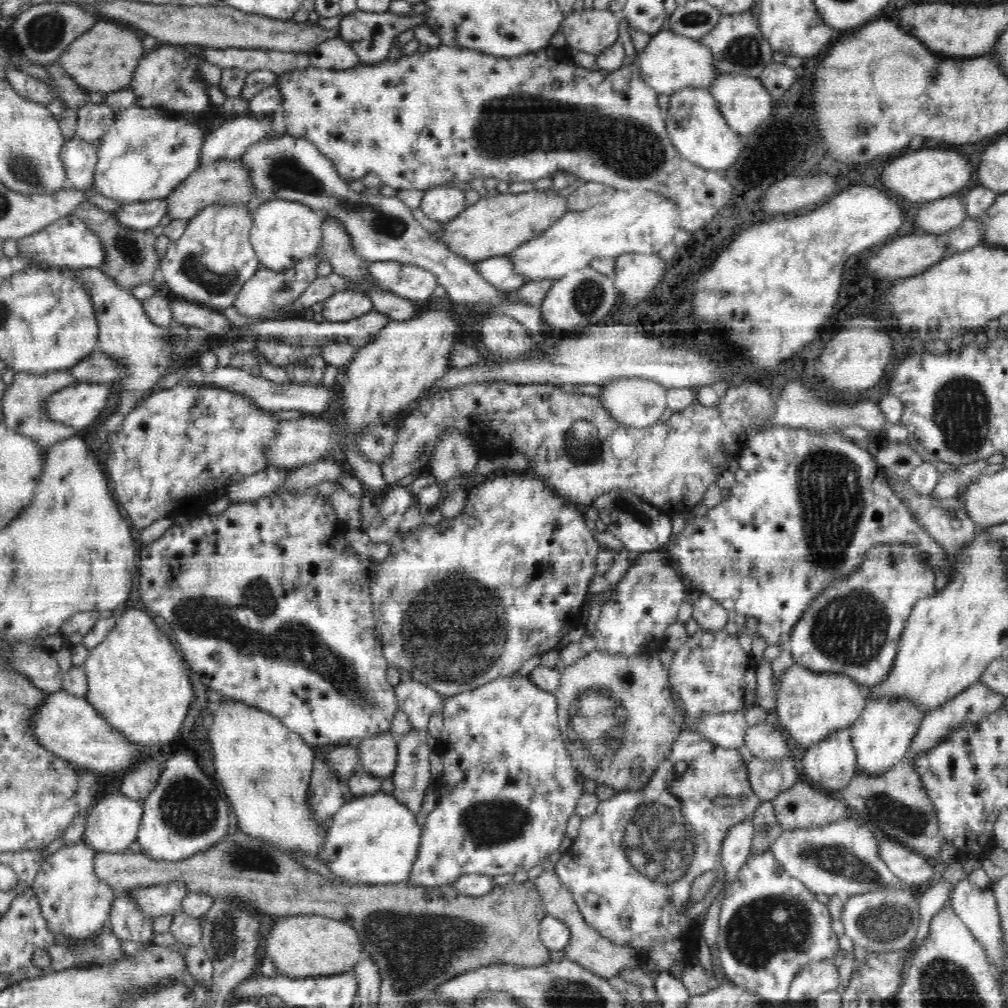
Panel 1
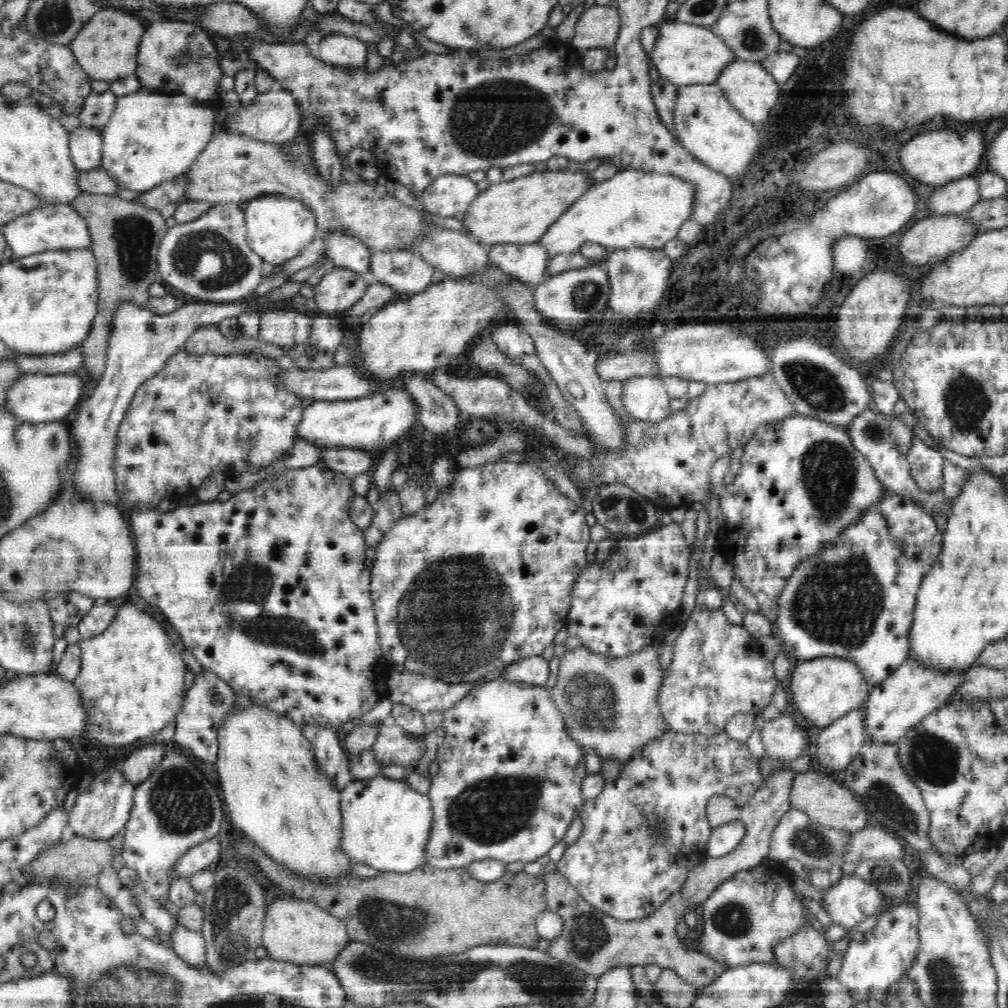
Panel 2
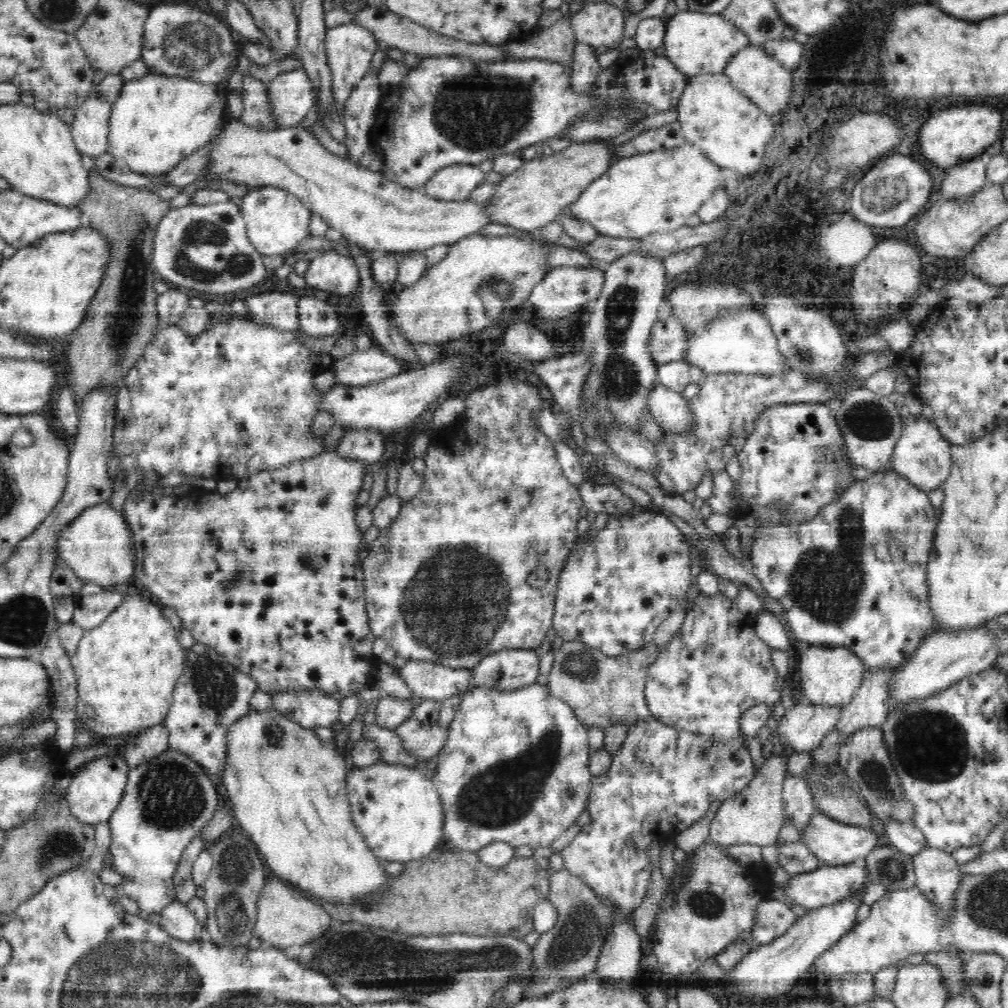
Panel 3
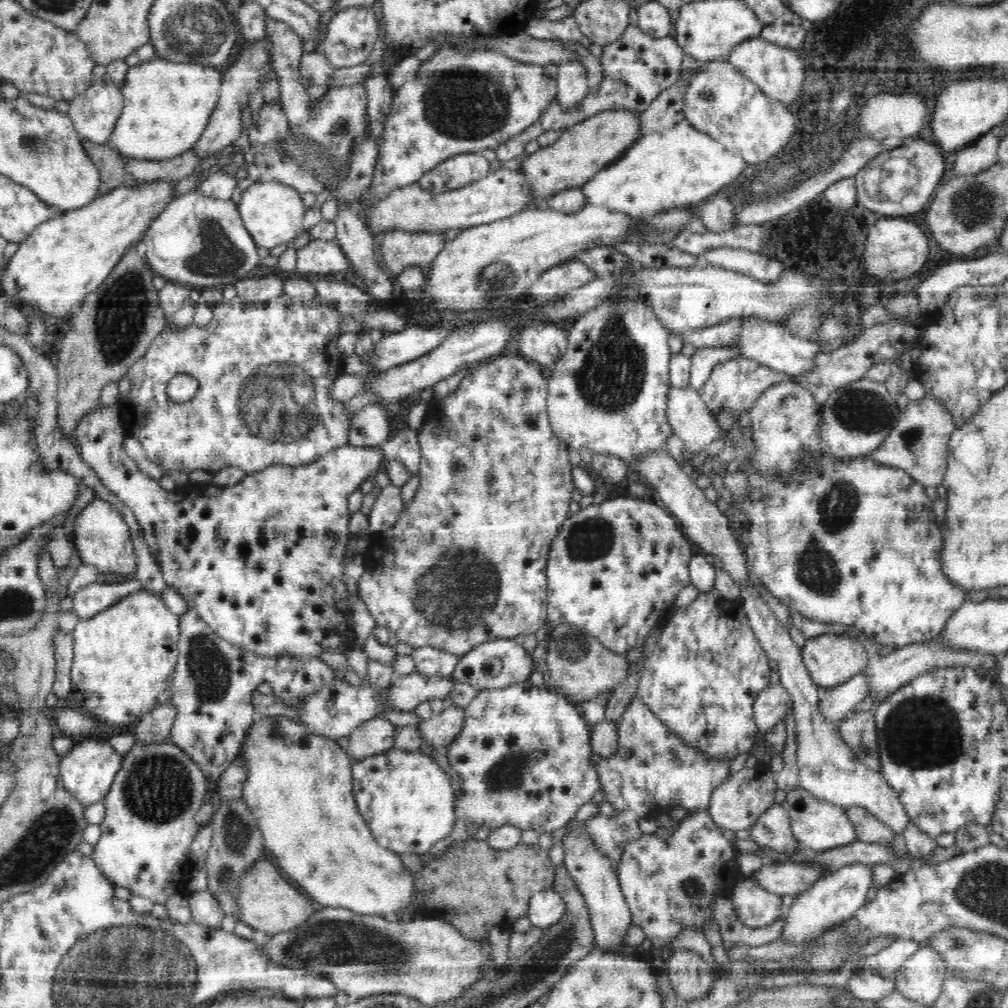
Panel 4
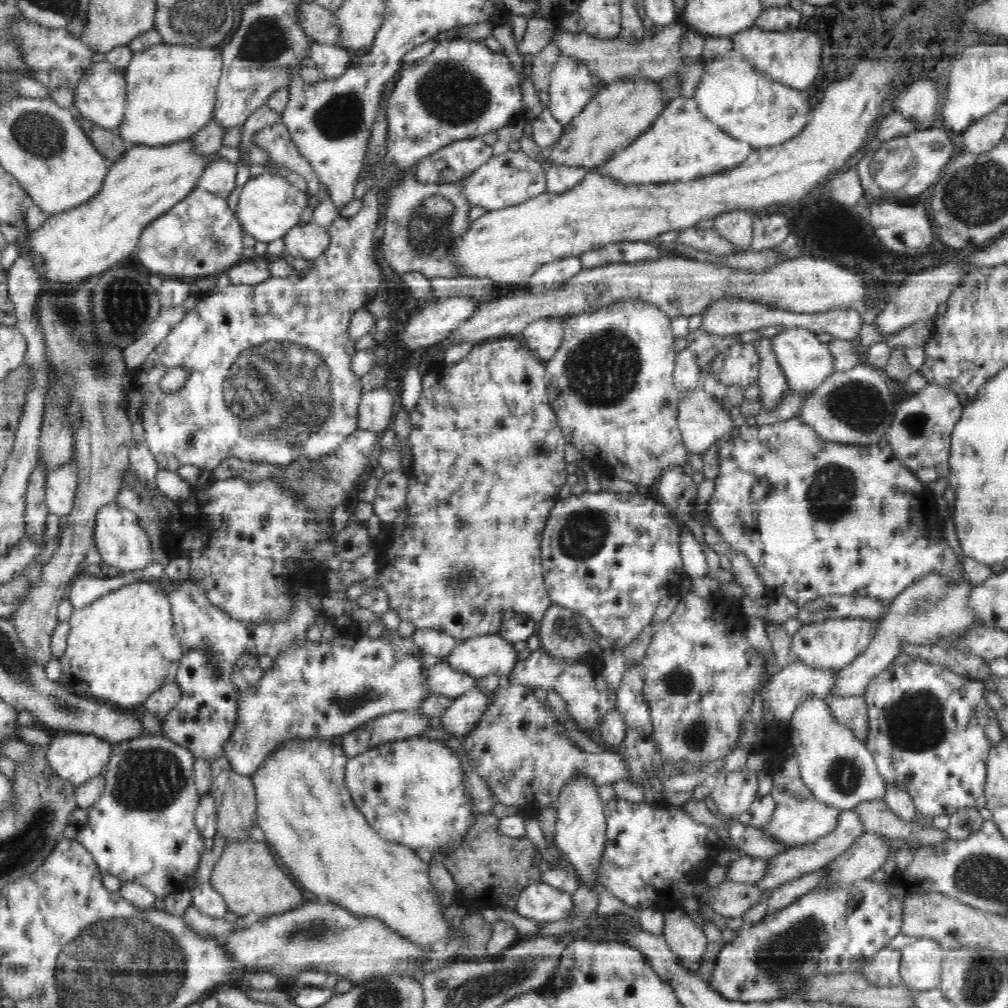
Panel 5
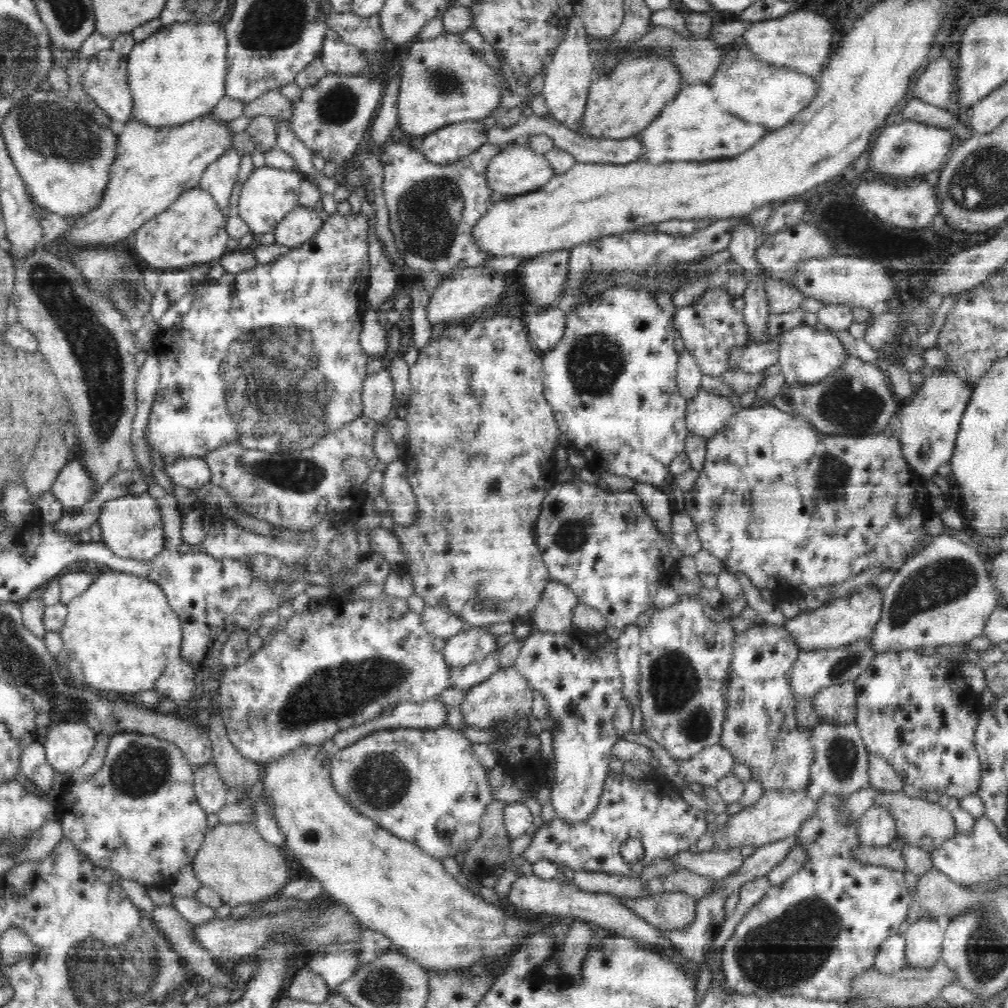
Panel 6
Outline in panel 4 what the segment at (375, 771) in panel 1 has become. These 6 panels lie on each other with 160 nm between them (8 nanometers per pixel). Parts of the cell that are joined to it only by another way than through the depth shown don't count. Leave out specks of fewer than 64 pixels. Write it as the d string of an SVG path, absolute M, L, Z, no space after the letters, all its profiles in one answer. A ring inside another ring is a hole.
M450 705L428 720L423 720L416 726L422 734L422 739L433 748L448 747L464 726L465 709Z

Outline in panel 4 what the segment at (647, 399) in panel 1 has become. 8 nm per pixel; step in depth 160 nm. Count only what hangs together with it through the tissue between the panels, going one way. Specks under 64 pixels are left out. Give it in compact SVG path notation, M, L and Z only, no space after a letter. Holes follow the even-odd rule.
M689 386L686 389L671 388L667 397L666 415L668 415L668 423L672 427L672 432L681 438L685 450L689 452L690 462L692 462L694 454L706 450L714 440L718 440L719 436L725 436L719 421L706 407L699 392L689 388Z

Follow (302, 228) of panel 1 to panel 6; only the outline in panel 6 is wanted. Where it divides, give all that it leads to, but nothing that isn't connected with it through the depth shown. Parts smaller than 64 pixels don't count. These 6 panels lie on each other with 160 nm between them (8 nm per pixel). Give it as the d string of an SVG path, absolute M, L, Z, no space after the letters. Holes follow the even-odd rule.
M261 166L254 168L241 186L238 214L253 234L274 232L277 224L299 203L299 192L304 175L300 171Z

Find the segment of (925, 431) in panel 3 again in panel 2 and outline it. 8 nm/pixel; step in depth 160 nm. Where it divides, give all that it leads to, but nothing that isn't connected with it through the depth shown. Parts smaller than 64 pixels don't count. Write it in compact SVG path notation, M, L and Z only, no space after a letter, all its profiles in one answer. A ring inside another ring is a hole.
M914 436L906 457L910 474L920 488L928 492L941 490L944 457L938 449L935 450Z

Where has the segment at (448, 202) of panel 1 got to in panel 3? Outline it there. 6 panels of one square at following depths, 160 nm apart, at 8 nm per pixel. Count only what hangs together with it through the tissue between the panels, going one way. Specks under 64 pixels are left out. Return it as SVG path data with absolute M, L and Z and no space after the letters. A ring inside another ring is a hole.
M453 164L434 173L421 190L430 198L461 201L467 199L484 180L486 173L479 165Z

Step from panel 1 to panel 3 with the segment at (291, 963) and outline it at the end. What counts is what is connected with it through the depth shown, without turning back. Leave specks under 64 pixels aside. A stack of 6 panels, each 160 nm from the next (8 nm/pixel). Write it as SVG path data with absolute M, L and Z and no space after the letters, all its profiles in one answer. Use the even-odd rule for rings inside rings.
M269 875L266 884L260 891L257 903L257 913L252 936L258 937L264 945L276 948L287 946L302 946L318 938L333 921L332 915L324 912L322 905L314 904L304 898L300 892L286 886L280 879Z

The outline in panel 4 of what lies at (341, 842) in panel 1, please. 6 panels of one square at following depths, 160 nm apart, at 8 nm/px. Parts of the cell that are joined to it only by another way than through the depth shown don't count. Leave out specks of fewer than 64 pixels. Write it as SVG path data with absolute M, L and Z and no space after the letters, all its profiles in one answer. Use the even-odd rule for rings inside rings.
M391 749L370 758L364 758L351 767L351 782L359 814L370 827L378 845L393 853L428 854L430 847L438 840L446 838L454 828L458 815L457 794L452 787L451 777L438 766L436 760L426 754L419 751L403 752Z

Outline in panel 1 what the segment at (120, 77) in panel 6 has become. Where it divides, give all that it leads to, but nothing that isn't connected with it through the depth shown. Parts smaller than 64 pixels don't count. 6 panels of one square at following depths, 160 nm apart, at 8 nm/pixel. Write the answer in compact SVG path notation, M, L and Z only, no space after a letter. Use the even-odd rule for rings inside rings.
M76 136L65 141L60 158L66 169L68 186L84 190L93 186L98 145L98 142L84 142Z

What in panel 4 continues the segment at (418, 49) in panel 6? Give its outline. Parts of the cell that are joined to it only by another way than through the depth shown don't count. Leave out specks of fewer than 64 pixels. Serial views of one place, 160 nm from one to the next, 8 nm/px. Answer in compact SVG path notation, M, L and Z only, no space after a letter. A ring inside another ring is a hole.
M447 46L446 48L438 49L437 52L427 61L421 64L416 77L413 80L404 82L402 86L395 90L391 104L391 111L387 114L385 121L385 131L382 132L379 145L379 160L373 172L371 185L368 187L365 200L372 202L374 199L383 198L388 192L396 190L396 188L405 187L407 184L413 183L431 171L438 163L450 159L453 156L461 155L462 153L481 153L486 148L498 148L504 144L512 136L516 136L519 132L526 130L533 122L538 120L538 117L546 110L548 103L555 100L556 85L555 80L546 76L546 71L540 65L532 63L524 63L522 61L513 60L508 56L502 56L498 52L492 50L473 51L468 54L460 52L459 48Z

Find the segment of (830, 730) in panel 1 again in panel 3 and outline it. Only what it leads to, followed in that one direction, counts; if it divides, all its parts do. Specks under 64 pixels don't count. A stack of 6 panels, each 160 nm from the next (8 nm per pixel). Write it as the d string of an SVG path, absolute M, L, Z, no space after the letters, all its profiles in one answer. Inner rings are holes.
M814 647L795 658L806 702L812 705L846 706L863 681L864 663L854 651L844 647Z

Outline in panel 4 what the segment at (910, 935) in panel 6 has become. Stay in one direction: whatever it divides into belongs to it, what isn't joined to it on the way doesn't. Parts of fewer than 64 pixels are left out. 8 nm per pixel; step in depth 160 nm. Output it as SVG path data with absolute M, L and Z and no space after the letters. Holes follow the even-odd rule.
M922 945L896 971L896 990L922 1005L932 1005L948 976L946 961L932 947Z

